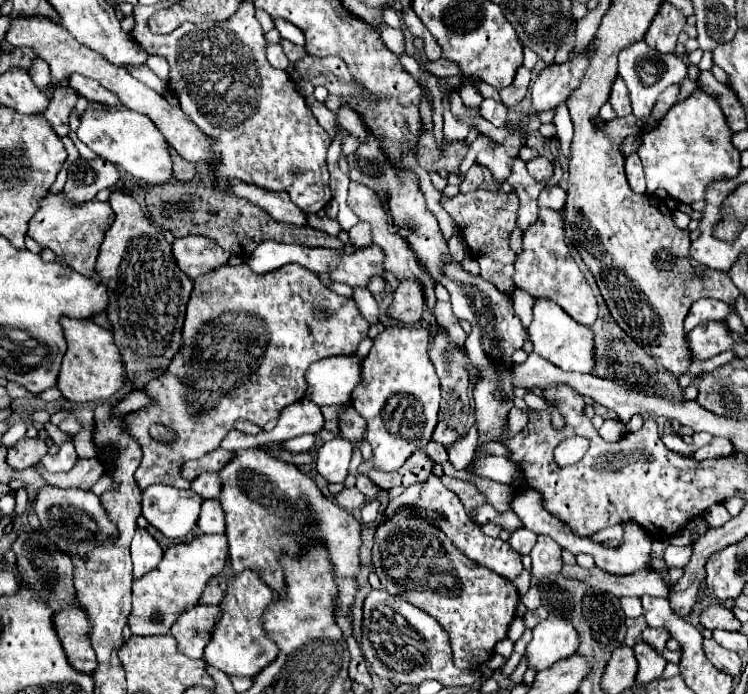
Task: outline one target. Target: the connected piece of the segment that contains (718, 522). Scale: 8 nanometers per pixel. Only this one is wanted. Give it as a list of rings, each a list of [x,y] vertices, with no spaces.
[[[716,504],[711,506],[704,515],[704,518],[712,528],[718,528],[732,519],[732,516],[726,511],[723,505]]]

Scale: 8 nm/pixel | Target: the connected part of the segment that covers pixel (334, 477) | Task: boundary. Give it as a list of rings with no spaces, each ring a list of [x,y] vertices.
[[[334,437],[332,441],[326,441],[318,449],[316,471],[328,483],[344,483],[348,475],[350,457],[352,457],[352,443],[344,437]]]

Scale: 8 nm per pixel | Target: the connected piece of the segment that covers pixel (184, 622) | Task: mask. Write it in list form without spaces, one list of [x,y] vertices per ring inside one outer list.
[[[196,605],[196,609],[182,613],[182,617],[172,625],[172,637],[176,639],[178,649],[192,659],[202,659],[204,647],[208,645],[210,631],[218,615],[218,607],[206,605]]]

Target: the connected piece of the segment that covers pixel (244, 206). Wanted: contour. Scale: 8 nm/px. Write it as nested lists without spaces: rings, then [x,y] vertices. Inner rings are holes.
[[[168,183],[160,187],[148,187],[146,205],[152,223],[172,231],[174,237],[204,235],[214,239],[222,249],[230,251],[232,255],[248,255],[256,249],[260,241],[266,239],[294,243],[294,225],[278,223],[262,209],[248,205],[248,201],[228,197],[226,193],[220,193],[210,185]]]

